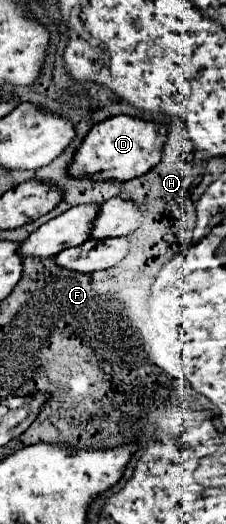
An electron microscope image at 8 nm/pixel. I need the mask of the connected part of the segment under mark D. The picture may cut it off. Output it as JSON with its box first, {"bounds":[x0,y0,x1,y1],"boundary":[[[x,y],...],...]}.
{"bounds":[70,115,170,181],"boundary":[[[130,115],[110,117],[92,127],[92,131],[84,139],[82,147],[74,155],[70,173],[74,177],[118,179],[118,181],[130,181],[134,177],[140,177],[160,163],[168,131],[170,129],[166,125],[160,125],[154,121],[144,121],[144,119],[130,117]]]}

